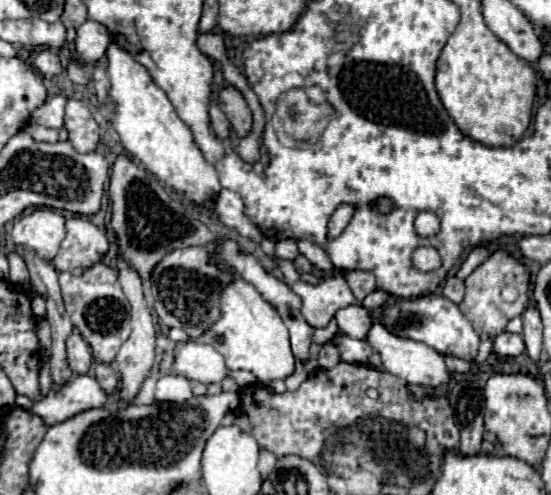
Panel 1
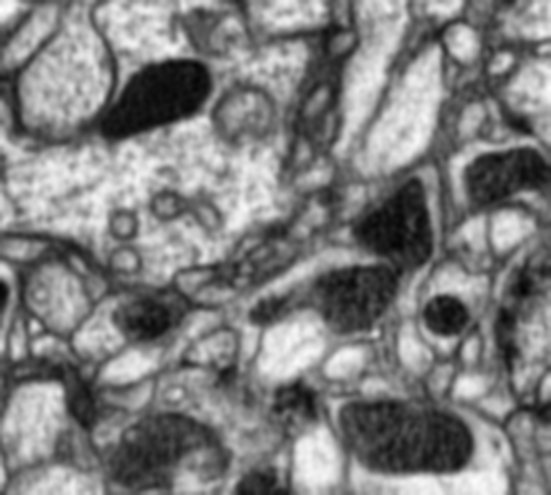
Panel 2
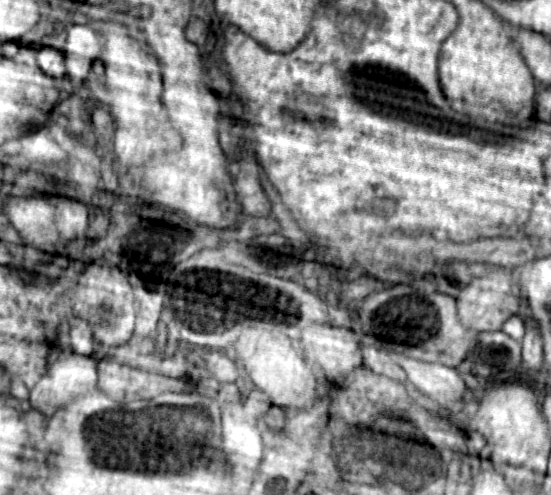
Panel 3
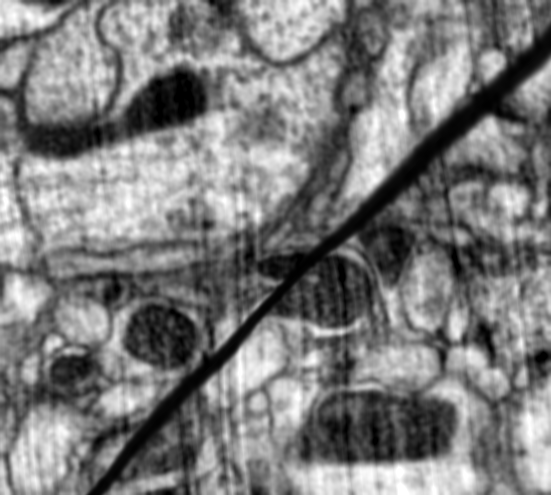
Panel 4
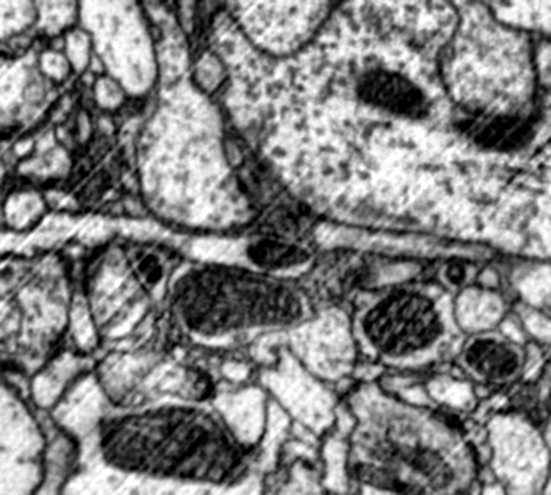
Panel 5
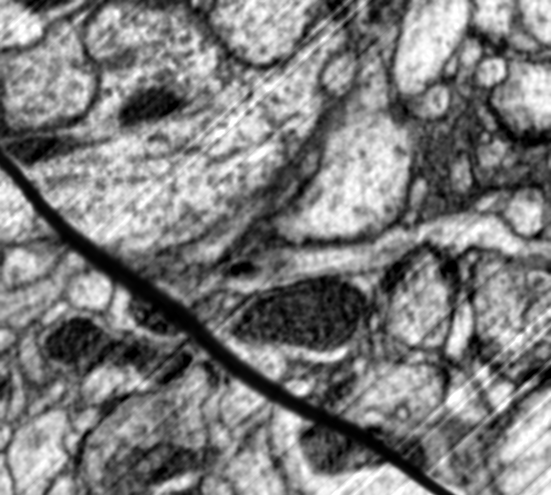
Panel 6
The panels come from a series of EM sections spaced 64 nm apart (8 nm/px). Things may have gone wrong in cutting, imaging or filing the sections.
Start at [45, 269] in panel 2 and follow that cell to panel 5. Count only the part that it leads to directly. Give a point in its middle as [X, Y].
[477, 309]

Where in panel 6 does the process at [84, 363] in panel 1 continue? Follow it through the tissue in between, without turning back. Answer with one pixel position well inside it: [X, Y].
[460, 342]

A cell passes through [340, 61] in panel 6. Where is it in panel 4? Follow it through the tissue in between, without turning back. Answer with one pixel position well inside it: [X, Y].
[355, 92]

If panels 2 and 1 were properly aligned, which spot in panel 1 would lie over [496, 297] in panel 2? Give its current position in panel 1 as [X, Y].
[54, 297]

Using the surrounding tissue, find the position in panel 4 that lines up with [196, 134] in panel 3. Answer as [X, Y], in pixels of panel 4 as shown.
[374, 153]

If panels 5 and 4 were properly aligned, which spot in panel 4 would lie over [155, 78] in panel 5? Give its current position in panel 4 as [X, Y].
[415, 97]

